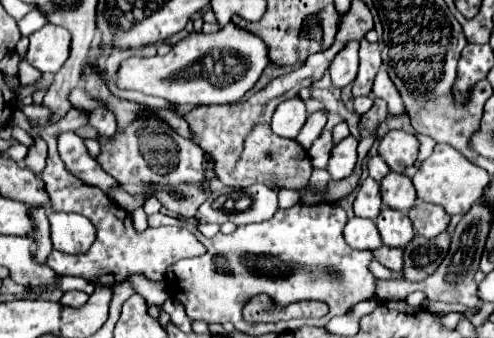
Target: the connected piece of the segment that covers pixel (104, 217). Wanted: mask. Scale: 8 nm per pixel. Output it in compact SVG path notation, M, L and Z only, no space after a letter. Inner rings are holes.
M17 99L17 107L29 118L29 124L35 126L37 134L47 142L49 146L49 156L47 156L47 166L43 170L43 182L45 188L49 192L51 204L55 212L77 212L87 216L93 226L97 228L97 240L95 244L89 248L89 252L85 254L63 254L59 250L53 250L47 258L47 264L63 276L79 276L85 278L89 282L93 282L95 286L107 286L113 288L117 284L121 284L129 274L141 274L145 272L147 278L161 282L165 278L167 268L181 258L191 258L191 256L201 256L205 252L203 244L187 230L187 228L179 228L179 226L171 226L171 228L147 228L143 234L135 232L133 228L133 220L131 214L125 212L123 208L115 206L113 200L99 188L95 186L85 186L83 182L79 182L75 176L71 176L71 172L67 172L63 160L59 158L57 152L57 134L65 132L65 130L77 130L79 126L87 124L87 114L81 114L79 110L69 110L61 120L57 122L49 122L49 108L45 108L43 104L21 105L20 99Z

